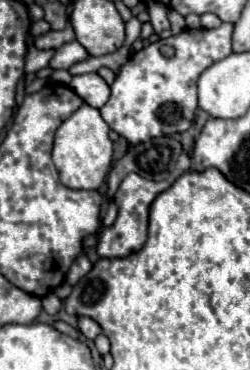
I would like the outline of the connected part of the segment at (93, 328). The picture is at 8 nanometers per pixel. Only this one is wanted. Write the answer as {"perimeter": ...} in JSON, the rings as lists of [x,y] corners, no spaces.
{"perimeter":[[[79,318],[79,330],[87,340],[95,340],[101,334],[101,326],[91,318]]]}

